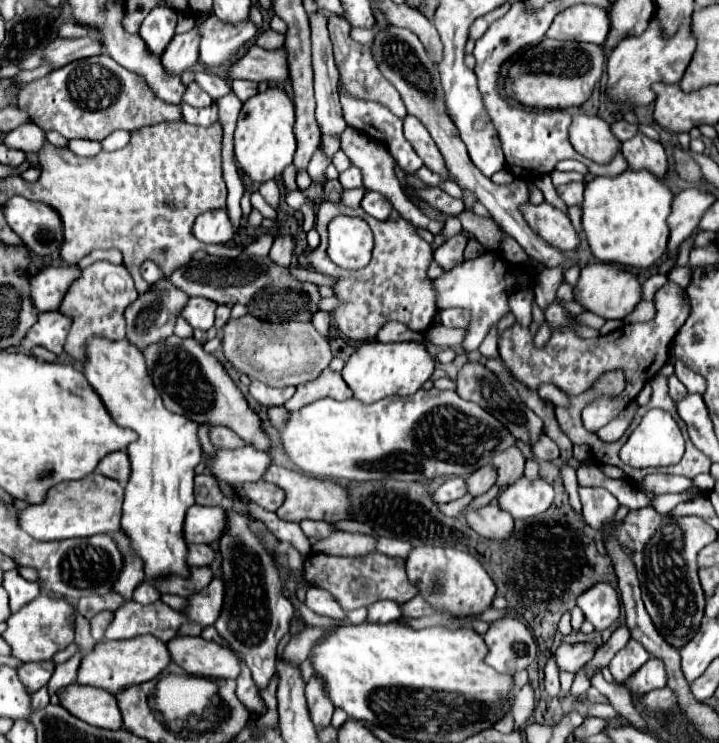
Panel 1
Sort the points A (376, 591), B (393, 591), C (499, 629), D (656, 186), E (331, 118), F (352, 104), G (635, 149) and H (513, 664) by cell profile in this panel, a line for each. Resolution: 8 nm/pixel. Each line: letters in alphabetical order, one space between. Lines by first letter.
A B
C H
D
E
F
G

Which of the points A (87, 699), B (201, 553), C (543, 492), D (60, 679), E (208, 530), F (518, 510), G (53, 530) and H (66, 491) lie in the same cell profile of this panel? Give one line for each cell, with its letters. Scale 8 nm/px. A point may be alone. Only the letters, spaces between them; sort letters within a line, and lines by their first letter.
A
B
C F
D
E
G H

